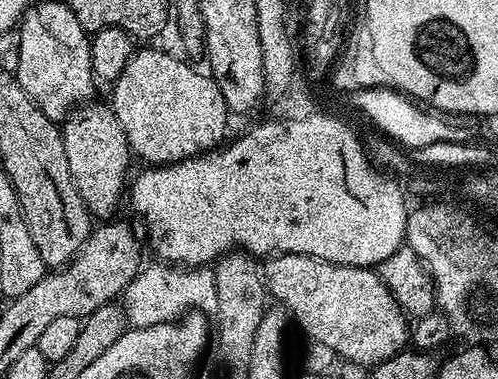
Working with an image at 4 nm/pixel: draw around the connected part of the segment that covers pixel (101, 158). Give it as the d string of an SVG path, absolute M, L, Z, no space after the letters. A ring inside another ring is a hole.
M96 100L88 101L86 104L80 104L71 113L63 119L61 129L63 131L63 143L65 144L65 157L69 160L69 172L73 172L73 180L77 184L77 192L81 196L81 200L86 204L87 211L96 219L107 220L112 217L110 215L119 206L119 201L124 201L125 187L129 182L129 173L127 169L133 163L133 155L131 145L127 142L125 132L121 128L121 124L117 120L115 111L110 105L103 106Z

